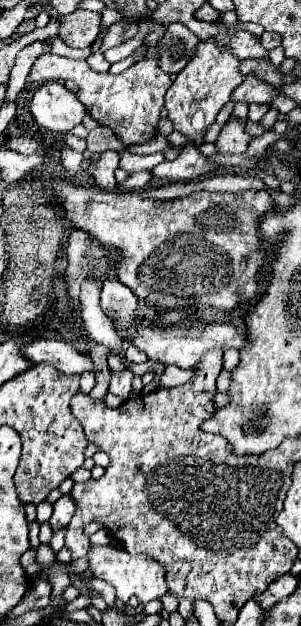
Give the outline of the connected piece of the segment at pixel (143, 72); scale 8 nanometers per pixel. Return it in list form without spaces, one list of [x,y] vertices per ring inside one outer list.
[[[45,53],[31,67],[27,81],[31,85],[41,85],[47,81],[65,81],[65,79],[77,83],[77,95],[79,101],[87,107],[87,113],[101,127],[109,127],[113,135],[123,143],[125,151],[129,151],[131,145],[147,143],[157,135],[163,109],[163,95],[169,89],[169,75],[159,69],[159,61],[155,57],[141,57],[123,73],[111,75],[93,71],[83,59],[67,59]]]

